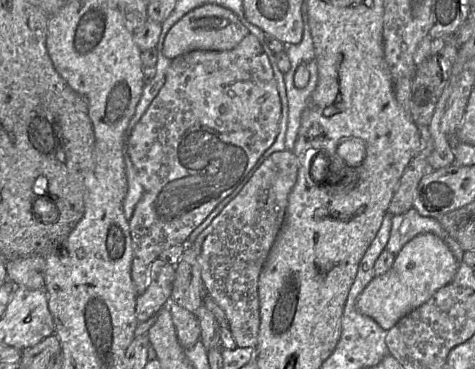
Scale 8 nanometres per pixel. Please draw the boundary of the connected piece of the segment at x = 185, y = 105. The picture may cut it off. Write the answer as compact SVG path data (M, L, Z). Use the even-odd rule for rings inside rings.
M252 33L247 34L236 46L229 50L193 50L171 59L162 88L127 139L128 154L143 186L143 196L137 203L129 221L133 248L131 276L137 295L144 293L148 286L152 262L171 246L184 245L185 247L190 234L206 220L216 206L227 197L233 198L240 191L265 159L263 154L271 147L278 136L281 116L281 99L271 62L259 40Z

